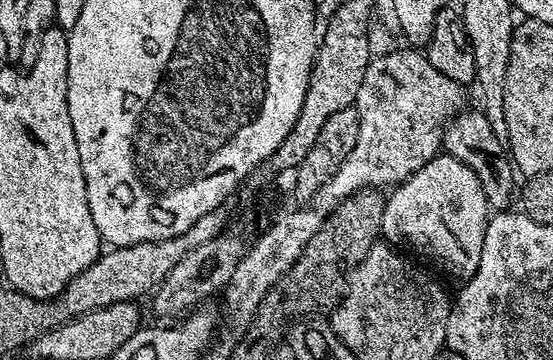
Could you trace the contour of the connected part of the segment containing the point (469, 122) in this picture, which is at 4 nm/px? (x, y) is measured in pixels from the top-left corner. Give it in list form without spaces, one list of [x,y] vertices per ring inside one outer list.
[[[461,109],[460,113],[455,114],[444,127],[443,153],[450,155],[451,158],[457,158],[459,162],[472,169],[474,176],[478,176],[484,198],[493,211],[507,211],[511,207],[508,205],[514,202],[514,191],[518,186],[517,171],[513,167],[508,151],[498,144],[498,139],[494,136],[490,121],[484,115],[483,109],[468,109]]]

